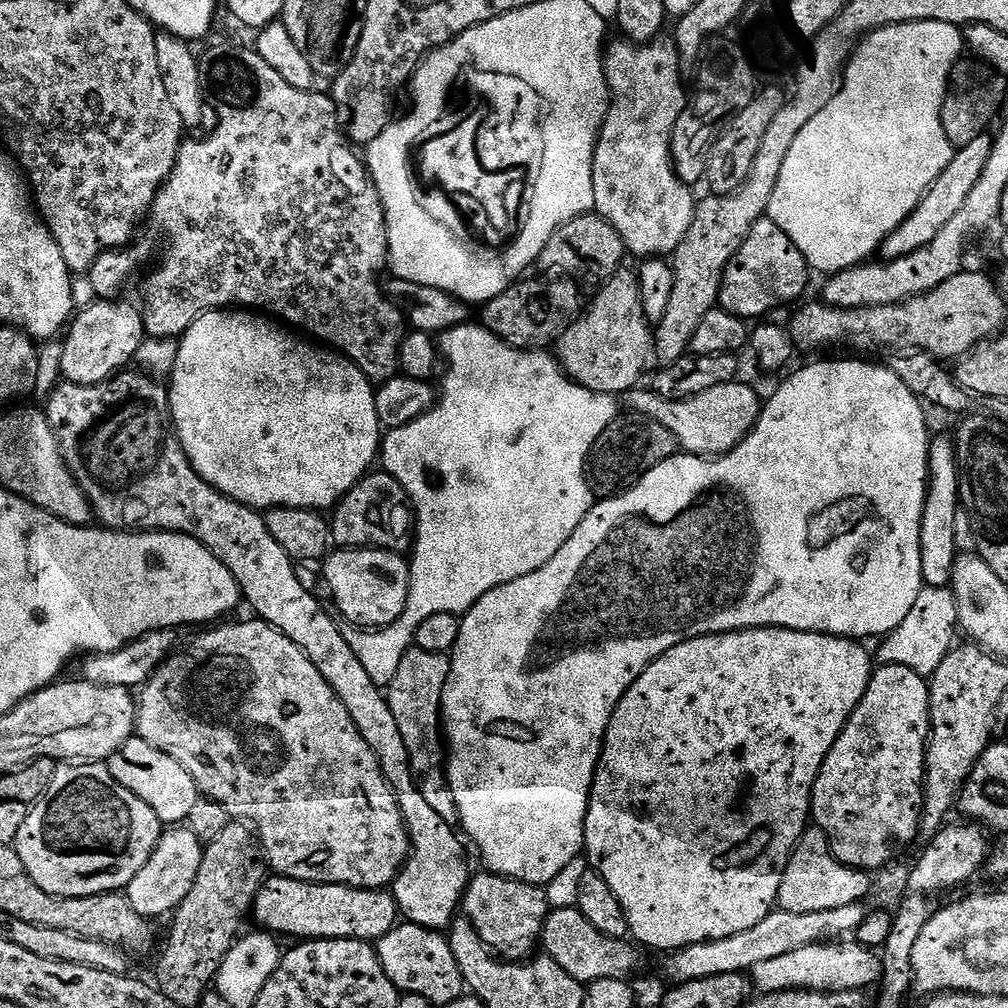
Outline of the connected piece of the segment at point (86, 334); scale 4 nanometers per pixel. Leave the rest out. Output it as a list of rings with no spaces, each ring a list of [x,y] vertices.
[[[124,298],[115,302],[97,299],[71,321],[63,337],[60,375],[67,383],[82,388],[111,380],[121,369],[135,361],[136,352],[145,339],[144,313],[137,305],[135,308],[127,304]]]

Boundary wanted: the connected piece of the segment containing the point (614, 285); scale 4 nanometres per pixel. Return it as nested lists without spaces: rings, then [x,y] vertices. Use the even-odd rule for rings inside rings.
[[[621,267],[599,287],[600,293],[593,298],[592,305],[559,333],[560,345],[554,352],[560,367],[574,383],[591,392],[619,397],[631,392],[644,375],[647,377],[653,371],[652,364],[657,363],[656,337],[653,325],[642,314],[642,294],[633,269]]]

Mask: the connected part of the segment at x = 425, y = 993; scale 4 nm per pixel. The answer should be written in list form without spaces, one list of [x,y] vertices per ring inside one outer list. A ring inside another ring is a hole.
[[[400,922],[390,934],[375,941],[374,947],[382,970],[386,970],[390,982],[401,993],[422,994],[422,998],[434,1006],[447,1006],[465,995],[464,975],[458,962],[454,962],[454,950],[450,950],[447,935],[417,924]]]

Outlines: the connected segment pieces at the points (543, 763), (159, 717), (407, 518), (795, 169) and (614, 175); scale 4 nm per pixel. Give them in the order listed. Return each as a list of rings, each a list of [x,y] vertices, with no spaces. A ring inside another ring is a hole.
[[[824,360],[821,364],[808,364],[800,368],[772,397],[767,397],[766,403],[761,407],[758,422],[752,427],[752,432],[747,438],[724,456],[705,458],[691,454],[677,454],[670,457],[666,462],[654,466],[650,474],[646,474],[633,488],[623,492],[620,496],[612,496],[608,500],[593,503],[592,508],[578,522],[578,530],[566,538],[566,546],[546,562],[534,574],[526,574],[522,578],[514,578],[514,582],[506,582],[494,590],[490,590],[483,598],[466,613],[463,613],[460,622],[458,642],[452,648],[450,659],[450,678],[442,690],[442,702],[440,703],[440,718],[442,721],[442,735],[446,741],[446,767],[450,790],[454,790],[454,802],[458,802],[458,814],[460,815],[459,827],[464,828],[463,835],[476,843],[480,856],[484,859],[483,867],[489,872],[497,872],[500,876],[509,876],[515,880],[521,880],[527,884],[539,884],[548,886],[551,880],[556,880],[576,860],[576,855],[584,852],[584,823],[588,813],[588,796],[592,793],[592,779],[596,773],[596,767],[600,761],[600,751],[604,745],[604,735],[610,726],[610,718],[618,706],[618,702],[634,686],[636,679],[646,670],[646,666],[653,664],[659,656],[664,656],[666,650],[686,642],[690,638],[699,636],[713,636],[723,632],[737,632],[743,628],[789,628],[799,632],[824,632],[827,636],[843,636],[845,638],[864,638],[860,636],[876,636],[883,638],[896,629],[910,614],[914,602],[918,602],[918,594],[926,587],[922,578],[922,554],[920,553],[920,527],[922,526],[922,510],[924,499],[928,493],[928,446],[930,443],[930,431],[928,432],[928,420],[924,417],[925,405],[920,397],[915,396],[898,378],[898,374],[892,372],[891,367],[880,364],[867,364],[864,360]]]
[[[251,618],[251,619],[252,619],[252,620],[244,620],[244,621],[242,621],[242,622],[241,622],[241,624],[224,624],[224,623],[221,623],[221,624],[220,624],[220,625],[219,625],[219,626],[212,626],[212,627],[209,627],[209,628],[208,628],[208,629],[207,629],[207,630],[204,630],[204,631],[208,631],[208,630],[209,630],[209,632],[204,632],[204,633],[202,633],[202,634],[201,634],[201,636],[196,636],[196,637],[194,637],[194,638],[193,638],[193,640],[192,640],[192,641],[190,641],[190,642],[189,642],[189,644],[188,644],[188,645],[186,645],[186,646],[185,646],[185,648],[184,648],[184,645],[183,645],[183,647],[181,647],[181,648],[180,648],[180,649],[179,649],[179,651],[177,651],[177,652],[176,652],[176,653],[175,653],[175,654],[173,654],[173,655],[171,655],[171,656],[169,656],[169,657],[168,657],[168,659],[167,659],[167,660],[165,660],[165,661],[164,661],[164,663],[163,663],[163,664],[161,664],[161,666],[160,666],[160,669],[159,669],[159,670],[157,670],[157,671],[156,671],[156,672],[155,672],[155,673],[154,673],[154,674],[153,674],[153,675],[152,675],[152,676],[151,676],[151,677],[150,677],[150,678],[149,678],[149,680],[148,680],[148,681],[147,681],[147,682],[146,682],[146,683],[145,683],[145,684],[144,684],[144,685],[142,685],[142,687],[141,687],[141,688],[140,688],[140,689],[139,689],[139,692],[138,692],[138,695],[137,695],[137,696],[136,696],[136,697],[135,697],[135,700],[134,700],[134,703],[135,703],[135,706],[136,706],[136,730],[135,730],[135,735],[137,735],[137,736],[141,736],[141,738],[143,738],[143,740],[145,740],[145,741],[146,741],[146,742],[150,742],[150,746],[158,746],[158,750],[162,750],[162,751],[163,751],[163,752],[165,752],[165,753],[166,753],[166,754],[170,754],[170,758],[174,758],[174,759],[176,759],[176,761],[178,761],[178,762],[179,762],[179,763],[180,763],[180,764],[181,764],[181,766],[183,766],[183,768],[184,768],[184,769],[185,769],[185,770],[187,770],[187,771],[188,771],[188,773],[189,773],[189,774],[190,774],[190,778],[194,778],[194,782],[195,782],[195,783],[196,783],[196,787],[197,787],[197,788],[199,788],[199,789],[200,789],[200,794],[201,794],[201,797],[204,797],[204,798],[207,798],[207,799],[209,799],[209,800],[213,800],[213,801],[214,801],[214,802],[218,802],[218,803],[219,803],[219,804],[221,804],[221,805],[222,805],[222,807],[223,807],[223,808],[225,808],[225,810],[226,810],[226,811],[227,811],[227,812],[228,812],[228,814],[229,814],[229,817],[231,817],[231,819],[232,819],[232,820],[233,820],[233,821],[236,821],[236,822],[240,822],[240,821],[243,821],[243,820],[245,820],[245,821],[247,821],[247,823],[248,823],[248,824],[249,824],[249,825],[251,825],[251,827],[252,827],[252,828],[253,828],[253,829],[254,829],[254,831],[255,831],[255,834],[256,834],[256,838],[257,838],[257,840],[259,840],[259,841],[260,841],[260,846],[261,846],[261,848],[263,848],[263,849],[264,849],[264,858],[265,858],[265,861],[266,861],[266,864],[267,864],[267,867],[268,867],[268,868],[269,868],[269,869],[271,869],[271,871],[272,871],[272,872],[273,872],[273,873],[275,873],[275,875],[277,875],[277,876],[289,876],[289,877],[290,877],[290,878],[294,878],[294,879],[295,879],[295,880],[301,880],[301,881],[302,881],[302,882],[314,882],[314,883],[315,883],[315,884],[345,884],[345,885],[346,885],[346,886],[350,886],[350,887],[351,887],[351,888],[378,888],[378,889],[381,889],[381,890],[384,890],[384,889],[387,889],[387,888],[388,888],[388,887],[389,887],[389,885],[391,885],[391,883],[392,883],[392,881],[393,881],[393,880],[395,880],[395,878],[396,878],[396,875],[397,875],[397,874],[399,874],[399,872],[400,872],[400,867],[402,867],[402,865],[403,865],[403,864],[404,864],[404,863],[406,863],[406,861],[407,861],[407,860],[408,860],[408,849],[409,849],[409,847],[410,847],[410,845],[409,845],[409,843],[408,843],[408,831],[407,831],[407,830],[406,830],[406,826],[405,826],[405,825],[404,825],[404,819],[403,819],[403,818],[402,818],[402,810],[401,810],[401,809],[400,809],[400,807],[399,807],[399,806],[398,806],[398,802],[397,802],[397,801],[396,801],[396,796],[395,796],[395,794],[394,794],[394,793],[392,793],[392,788],[391,788],[391,787],[390,787],[390,786],[389,786],[389,785],[388,785],[388,783],[387,783],[387,782],[386,782],[386,778],[385,778],[385,777],[384,777],[384,775],[383,775],[383,774],[382,774],[382,770],[381,770],[381,769],[380,769],[380,763],[379,763],[379,762],[378,762],[378,758],[377,758],[377,757],[376,757],[376,755],[375,755],[375,754],[374,754],[374,750],[370,750],[370,746],[366,746],[366,738],[362,738],[362,734],[358,734],[358,726],[354,726],[354,718],[350,718],[350,714],[346,714],[346,706],[342,706],[342,702],[341,702],[341,701],[340,701],[340,699],[339,699],[339,698],[338,698],[338,694],[334,694],[334,690],[330,690],[330,686],[329,686],[329,685],[328,685],[328,683],[327,683],[327,682],[326,682],[326,678],[322,678],[322,674],[318,674],[318,670],[317,670],[317,669],[316,669],[316,667],[315,667],[315,666],[314,666],[314,662],[310,662],[310,658],[306,658],[306,654],[305,654],[305,653],[304,653],[304,652],[303,652],[303,650],[302,650],[302,649],[300,649],[300,648],[299,648],[299,647],[298,647],[298,646],[294,646],[294,642],[290,642],[290,638],[286,638],[286,634],[282,634],[282,633],[281,633],[281,632],[279,632],[279,631],[278,631],[278,629],[276,629],[276,628],[275,628],[275,627],[274,627],[274,626],[270,626],[270,625],[269,625],[269,624],[267,624],[267,623],[266,623],[266,622],[265,622],[265,621],[264,621],[264,620],[261,620],[261,619],[259,619],[259,618]]]
[[[369,471],[331,513],[330,540],[337,549],[374,547],[407,553],[414,543],[414,513],[406,490],[388,472]]]
[[[910,22],[895,24],[889,28],[877,28],[852,53],[844,69],[844,85],[836,93],[836,97],[826,106],[822,106],[822,110],[818,110],[818,114],[814,114],[814,118],[810,118],[810,122],[802,126],[802,130],[798,130],[798,138],[794,138],[794,146],[790,146],[790,154],[786,154],[786,162],[782,162],[782,174],[778,174],[778,182],[772,191],[766,216],[784,231],[786,238],[790,238],[790,242],[794,242],[798,250],[802,250],[813,273],[845,272],[846,269],[854,268],[857,264],[863,264],[869,258],[875,257],[882,241],[894,230],[898,230],[901,222],[916,209],[918,202],[922,202],[938,174],[942,174],[942,170],[950,166],[954,149],[947,140],[940,115],[951,70],[961,59],[965,48],[963,31],[950,22]]]
[[[627,38],[619,39],[613,44],[611,41],[607,45],[604,57],[604,76],[608,79],[608,91],[611,96],[608,102],[608,113],[604,118],[604,125],[594,150],[594,212],[603,220],[609,220],[612,223],[614,230],[618,230],[625,249],[631,255],[633,252],[636,258],[668,258],[675,253],[676,247],[682,242],[682,238],[686,238],[686,230],[690,230],[690,222],[694,222],[696,217],[698,203],[697,197],[692,197],[693,189],[680,181],[672,165],[672,127],[676,125],[681,112],[686,107],[686,92],[684,96],[684,84],[680,81],[680,75],[682,75],[680,55],[671,39],[657,38],[648,41],[647,44],[636,44]]]

